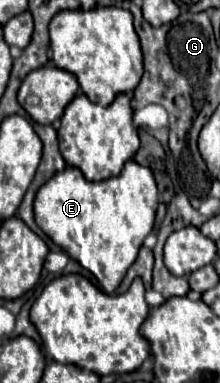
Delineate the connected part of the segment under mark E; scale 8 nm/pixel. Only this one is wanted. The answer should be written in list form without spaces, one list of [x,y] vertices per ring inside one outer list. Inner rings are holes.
[[[127,161],[119,177],[111,177],[111,179],[105,179],[99,183],[87,181],[83,177],[83,173],[75,167],[65,167],[61,173],[53,175],[37,191],[35,221],[41,227],[41,231],[53,239],[53,243],[57,243],[69,257],[73,257],[87,271],[91,271],[97,277],[99,285],[107,293],[113,293],[119,287],[119,283],[123,281],[127,269],[137,259],[137,253],[139,253],[139,247],[143,245],[143,239],[153,229],[157,203],[159,203],[159,193],[157,193],[157,185],[155,185],[151,169],[141,167],[135,161]]]

